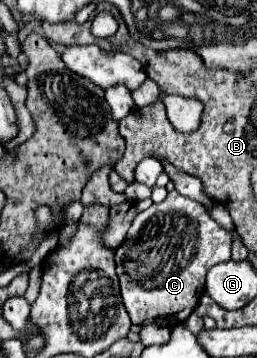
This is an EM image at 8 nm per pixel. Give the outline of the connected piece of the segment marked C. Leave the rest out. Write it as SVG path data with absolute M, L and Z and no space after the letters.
M177 191L141 211L127 233L129 239L115 249L115 263L123 305L137 325L173 327L183 323L197 307L207 271L231 259L229 233L211 221L201 203Z

